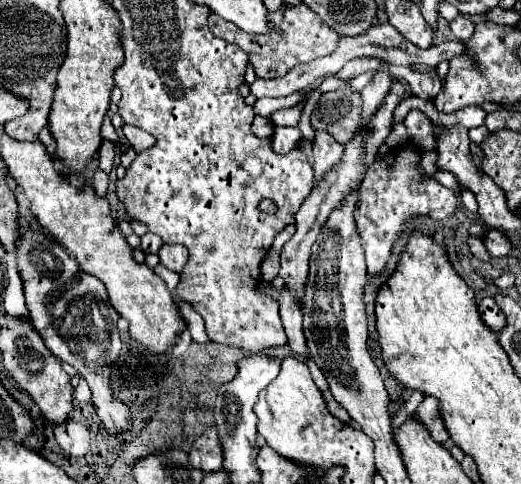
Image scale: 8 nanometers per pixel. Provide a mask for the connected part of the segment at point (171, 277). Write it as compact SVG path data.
M157 264L157 266L153 268L153 272L167 284L169 292L175 294L175 288L177 288L177 284L179 284L179 274L177 274L177 272L171 272L169 268L163 268L161 264Z

